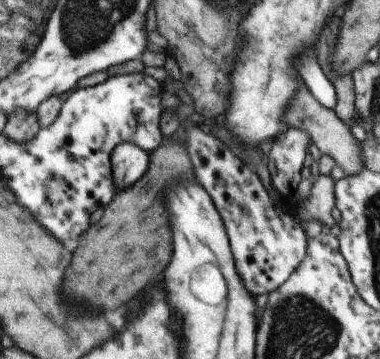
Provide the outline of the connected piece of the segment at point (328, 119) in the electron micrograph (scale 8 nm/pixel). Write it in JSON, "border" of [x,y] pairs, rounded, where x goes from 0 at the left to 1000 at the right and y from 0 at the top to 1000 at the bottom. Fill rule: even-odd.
{"border":[[[789,226],[789,253],[779,253],[779,276],[768,281],[768,309],[758,309],[753,348],[805,365],[816,376],[818,396],[832,404],[842,426],[871,437],[884,460],[897,465],[905,487],[918,490],[953,471],[942,393],[924,379],[913,348],[882,318],[879,306],[837,292],[832,276],[816,270],[816,259],[795,226]]]}

